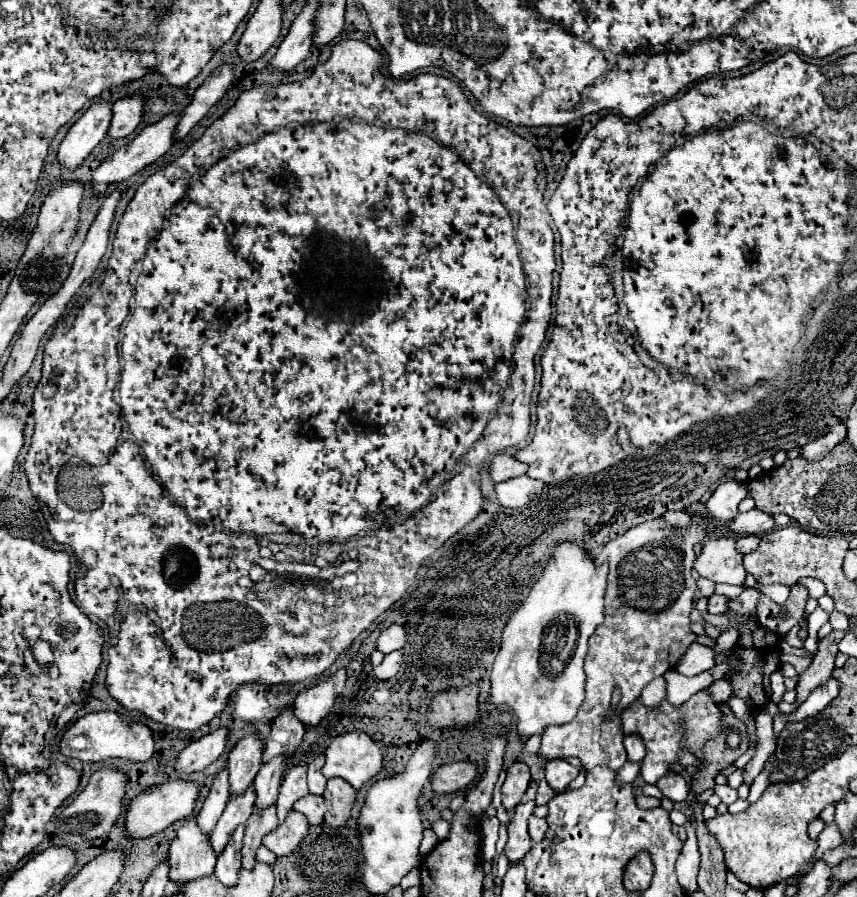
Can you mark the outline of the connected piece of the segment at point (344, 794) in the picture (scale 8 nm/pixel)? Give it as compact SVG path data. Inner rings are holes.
M329 778L327 786L325 786L325 822L331 828L339 828L341 824L347 822L349 814L351 814L351 806L355 802L355 788L339 778Z

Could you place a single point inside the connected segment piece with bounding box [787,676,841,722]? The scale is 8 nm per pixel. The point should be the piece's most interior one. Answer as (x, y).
(822, 695)

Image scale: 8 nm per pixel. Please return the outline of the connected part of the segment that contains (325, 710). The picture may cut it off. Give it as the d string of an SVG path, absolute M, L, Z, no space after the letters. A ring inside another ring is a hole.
M339 668L333 676L317 682L311 688L303 688L295 698L295 716L303 720L305 726L319 724L333 708L337 694L345 686L345 668Z

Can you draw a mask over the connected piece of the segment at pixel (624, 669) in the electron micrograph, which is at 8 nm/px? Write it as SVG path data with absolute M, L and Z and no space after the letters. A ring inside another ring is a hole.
M689 510L685 512L691 516L687 528L669 526L661 518L649 520L611 540L599 552L597 562L609 564L609 576L605 590L605 620L597 626L593 638L589 638L585 656L587 698L571 722L545 728L539 752L547 760L577 756L587 772L595 766L607 766L611 770L621 768L627 760L627 752L623 748L623 730L617 712L629 708L631 702L641 696L641 690L653 678L673 668L695 642L697 636L689 628L689 614L697 592L691 568L695 544L705 540L711 522L705 516ZM613 688L621 690L621 700L613 716L609 716Z

